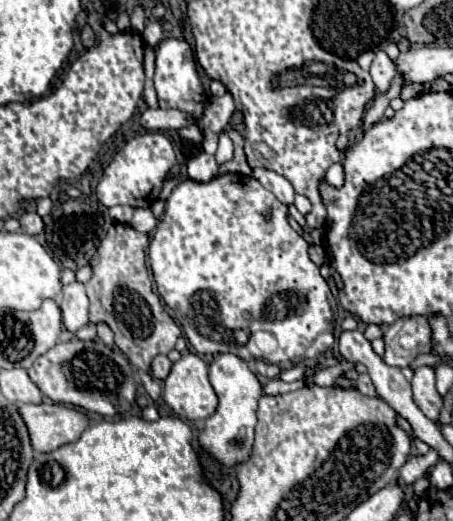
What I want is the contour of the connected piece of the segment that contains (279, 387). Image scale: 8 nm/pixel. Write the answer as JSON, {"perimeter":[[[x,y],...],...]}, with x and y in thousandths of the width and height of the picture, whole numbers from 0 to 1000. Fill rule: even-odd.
{"perimeter":[[[603,726],[603,729],[589,729],[589,733],[581,737],[581,760],[616,760],[616,756],[634,756],[634,752],[660,749],[660,745],[669,745],[669,741],[673,741],[669,729],[656,729],[656,733],[642,733],[642,737],[629,737],[625,729]]]}

